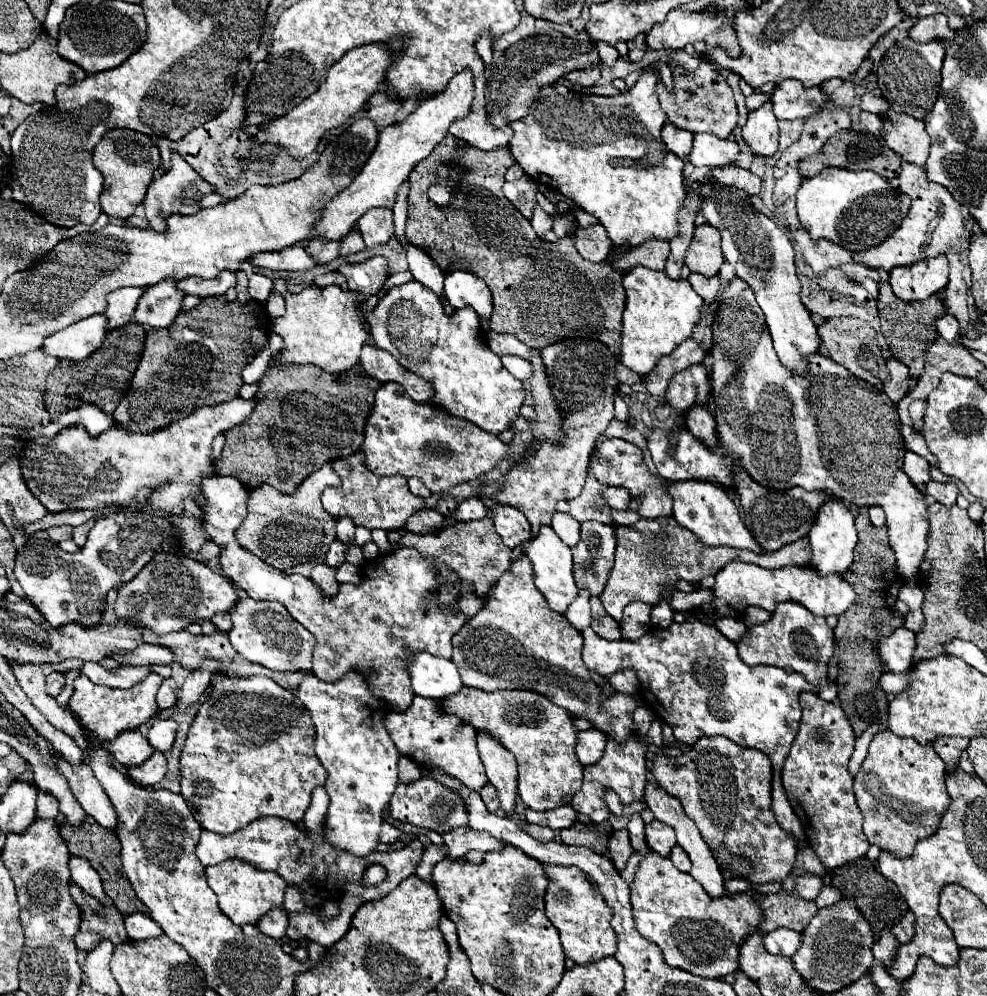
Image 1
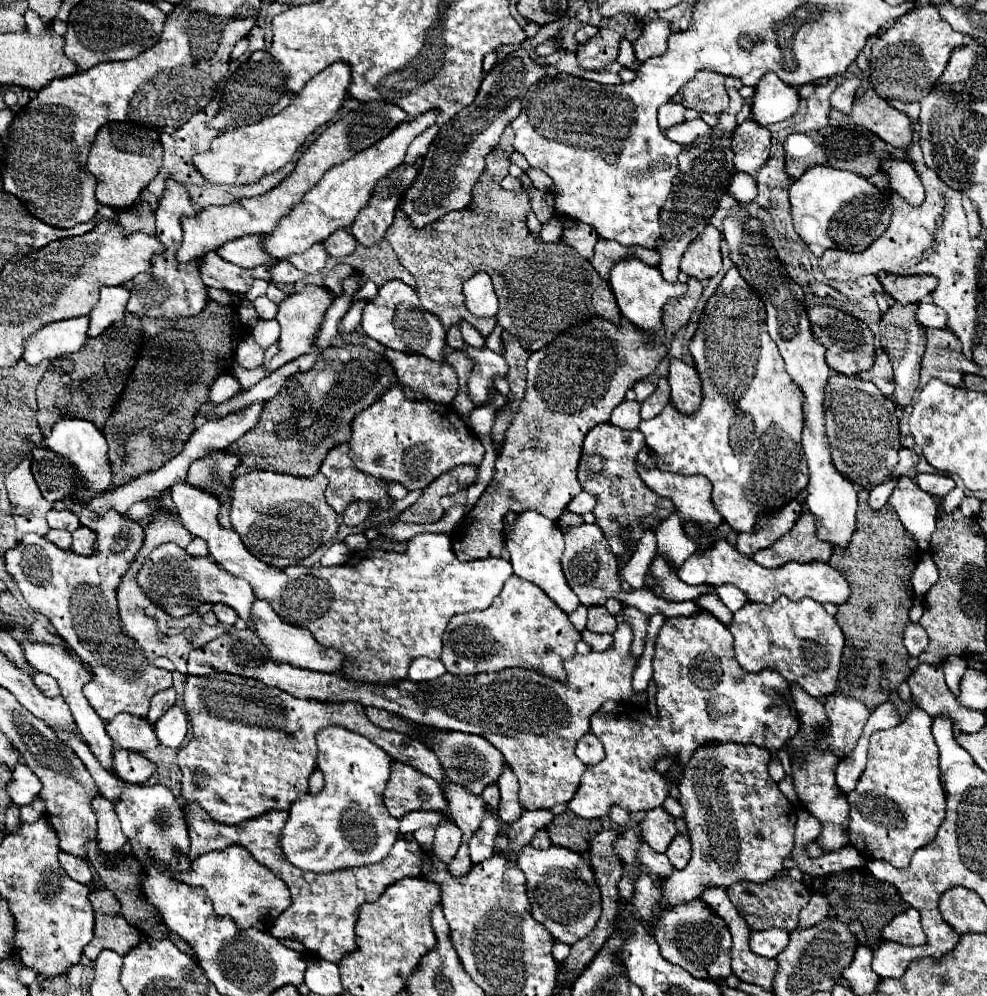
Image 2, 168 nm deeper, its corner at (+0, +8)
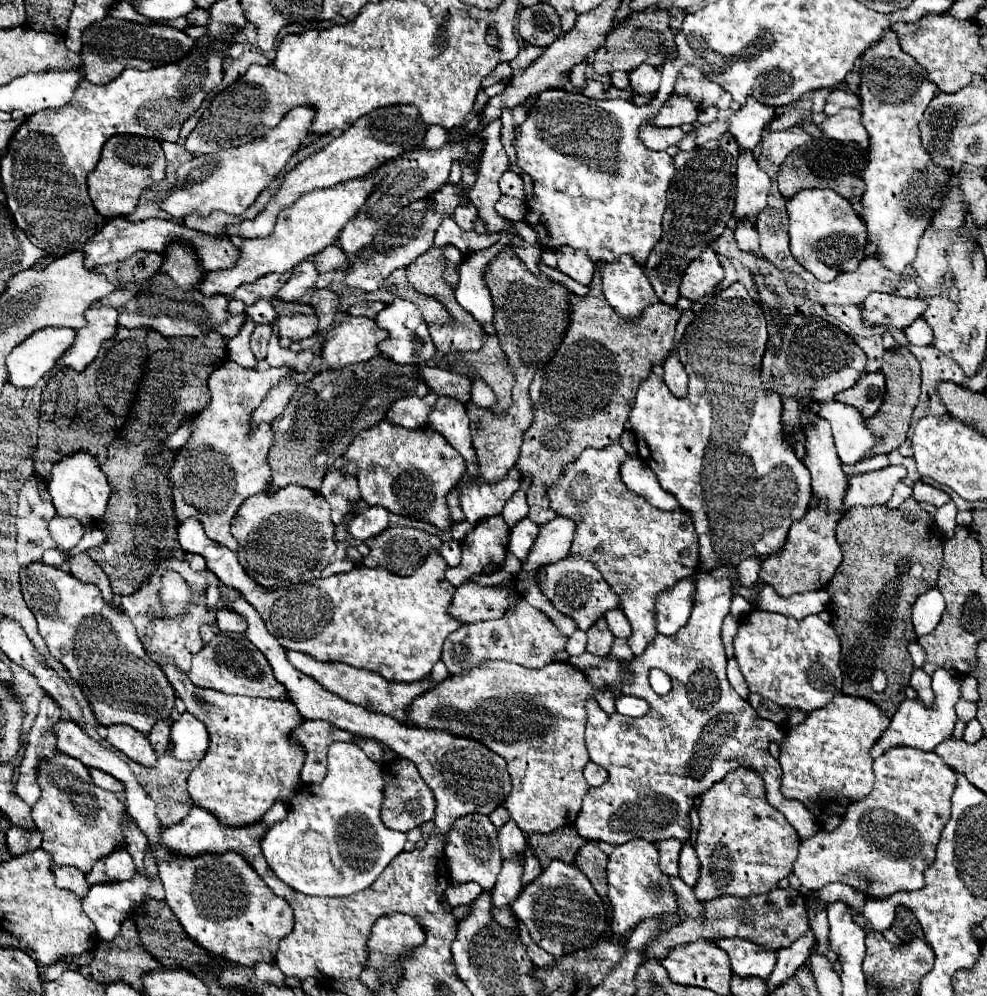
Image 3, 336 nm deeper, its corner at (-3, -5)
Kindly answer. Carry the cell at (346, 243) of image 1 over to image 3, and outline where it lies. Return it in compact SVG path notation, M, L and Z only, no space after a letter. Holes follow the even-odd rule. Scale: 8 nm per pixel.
M327 246L323 252L313 256L313 262L319 268L319 272L333 272L347 268L347 256L339 246Z

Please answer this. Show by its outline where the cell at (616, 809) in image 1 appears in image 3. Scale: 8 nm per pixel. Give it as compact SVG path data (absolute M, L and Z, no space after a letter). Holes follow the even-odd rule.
M629 840L615 848L607 862L607 882L609 882L609 900L613 904L613 922L611 930L617 936L625 936L631 928L643 922L649 916L663 916L677 912L677 900L669 886L669 876L663 874L657 866L659 854L657 848L647 840Z

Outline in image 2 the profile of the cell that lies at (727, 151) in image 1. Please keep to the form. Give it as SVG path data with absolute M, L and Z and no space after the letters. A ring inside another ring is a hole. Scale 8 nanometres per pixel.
M700 117L698 119L692 119L692 121L686 121L686 123L680 123L680 125L670 127L670 129L664 131L664 135L670 141L676 141L680 145L690 145L696 137L706 135L706 133L712 133L712 129Z

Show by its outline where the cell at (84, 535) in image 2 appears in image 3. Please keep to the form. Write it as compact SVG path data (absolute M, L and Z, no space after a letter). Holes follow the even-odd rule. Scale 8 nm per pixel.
M81 552L81 554L71 556L69 558L69 564L71 564L71 574L73 576L77 576L83 582L97 584L101 588L103 598L107 602L113 602L113 592L111 592L111 584L107 580L107 574L103 572L103 568L91 556L87 556L87 552Z

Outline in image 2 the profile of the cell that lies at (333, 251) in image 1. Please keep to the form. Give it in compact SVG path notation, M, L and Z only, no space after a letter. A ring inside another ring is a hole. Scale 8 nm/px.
M316 243L314 247L310 247L308 251L304 251L304 253L300 253L300 255L290 255L288 261L290 261L296 269L300 269L300 271L304 271L304 273L316 273L316 271L324 269L326 259L328 259L328 255L326 255L322 243Z

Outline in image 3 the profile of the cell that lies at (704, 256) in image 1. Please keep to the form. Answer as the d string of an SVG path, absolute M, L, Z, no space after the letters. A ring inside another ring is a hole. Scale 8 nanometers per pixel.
M707 248L685 270L683 282L681 282L681 296L689 298L689 300L699 300L699 298L711 294L721 284L723 278L725 278L725 270L723 270L721 262L717 260L715 250Z

